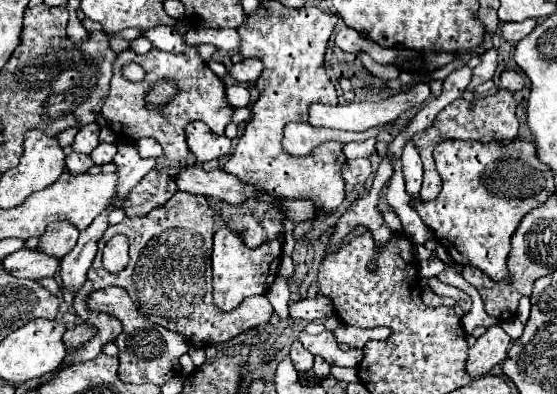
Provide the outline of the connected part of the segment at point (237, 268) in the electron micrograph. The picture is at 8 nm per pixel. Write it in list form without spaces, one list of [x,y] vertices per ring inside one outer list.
[[[218,229],[214,235],[214,251],[212,251],[212,271],[214,271],[214,303],[222,311],[236,309],[246,297],[262,295],[270,291],[282,257],[282,243],[284,235],[274,237],[272,241],[262,243],[256,249],[246,247],[244,239],[236,235],[232,229]]]

